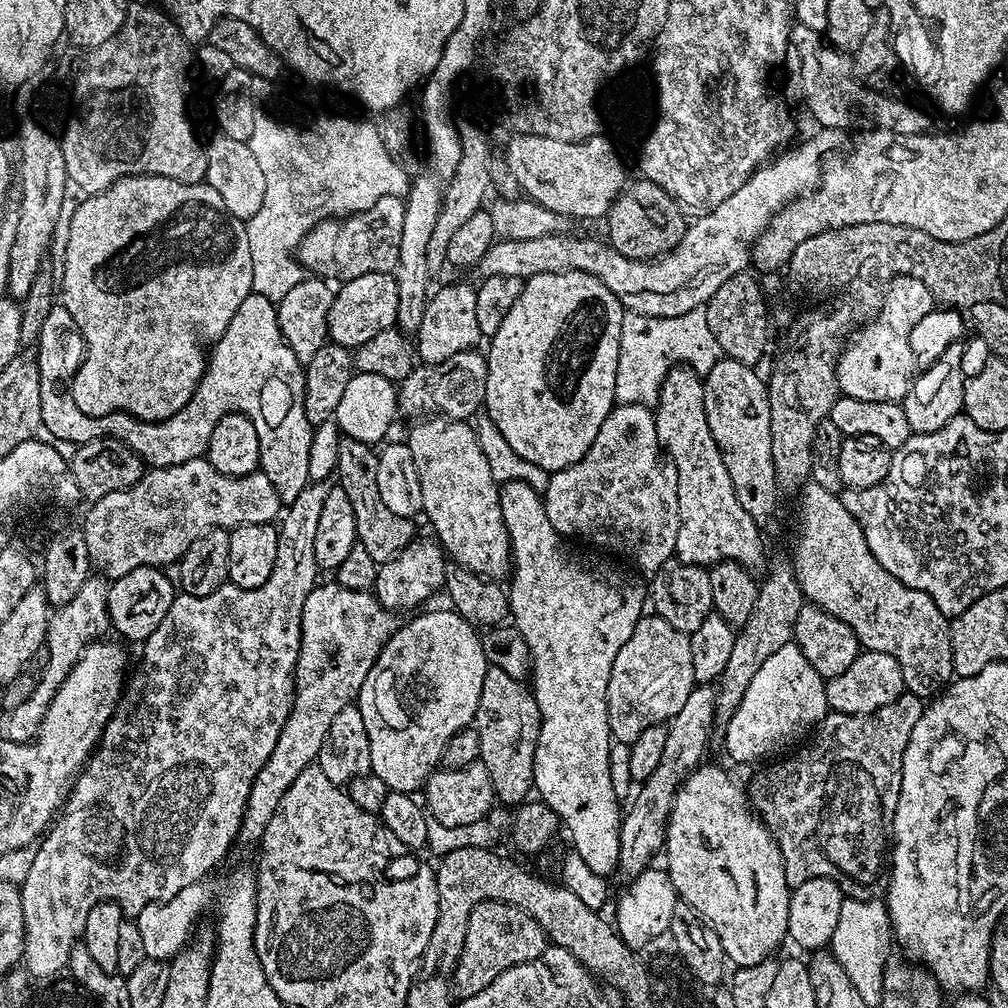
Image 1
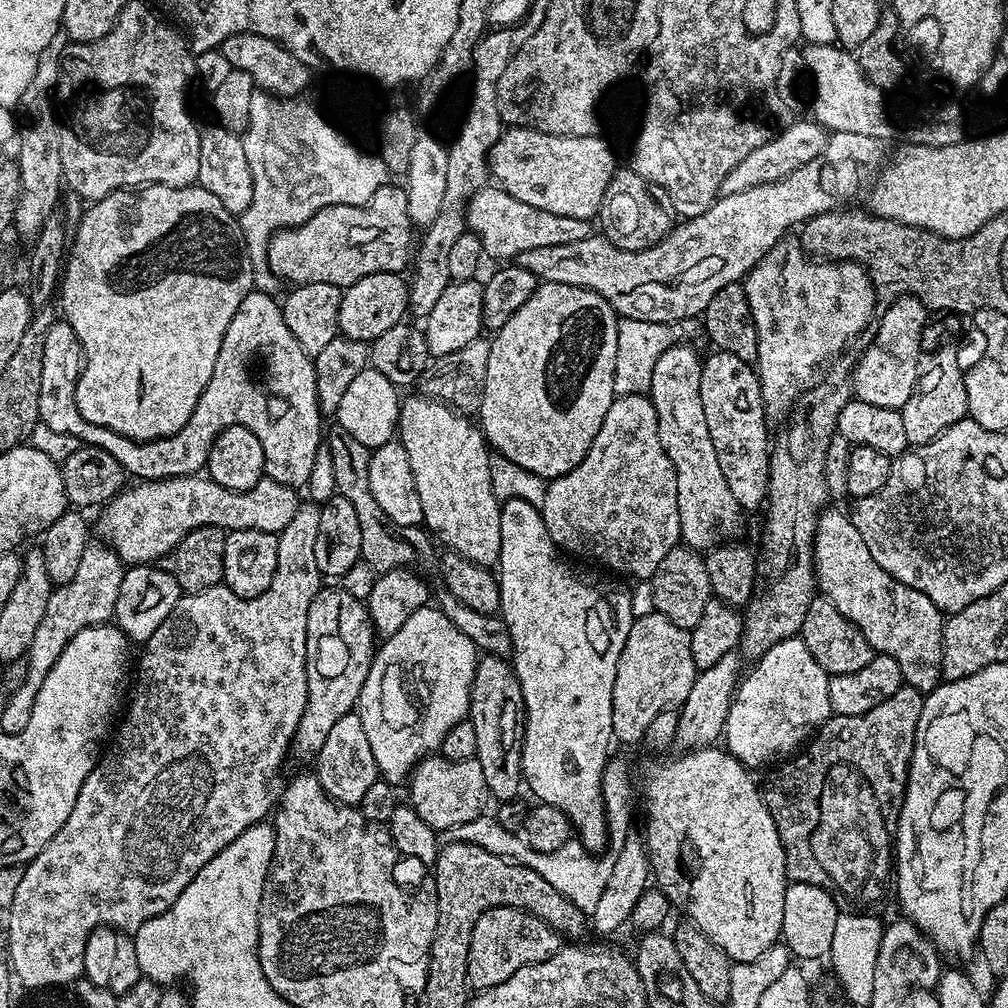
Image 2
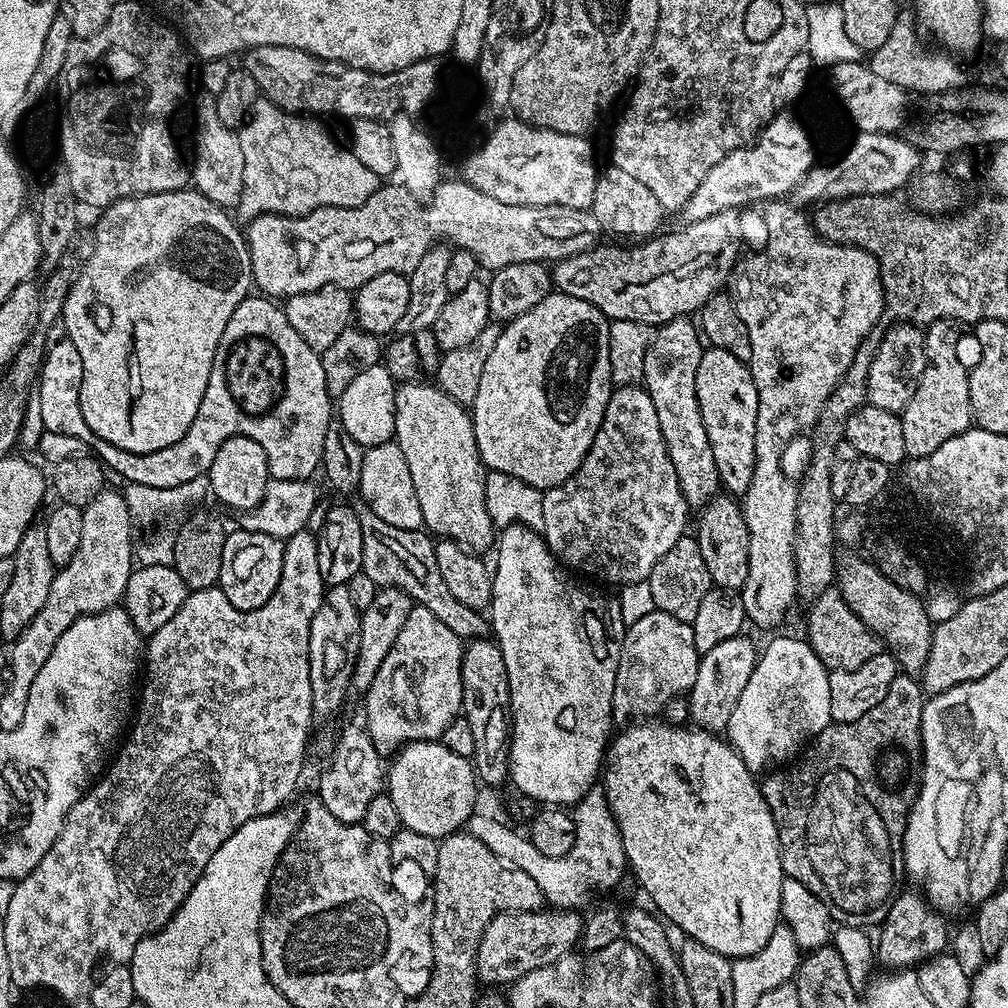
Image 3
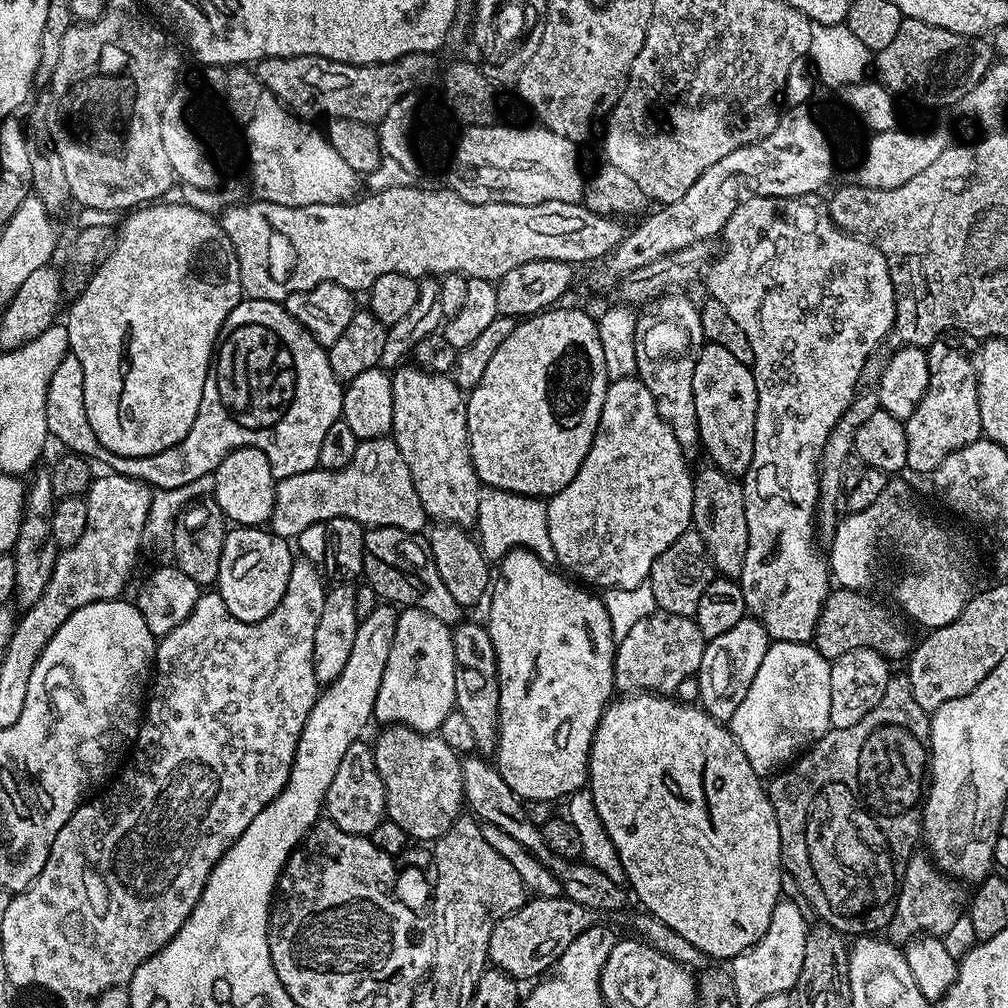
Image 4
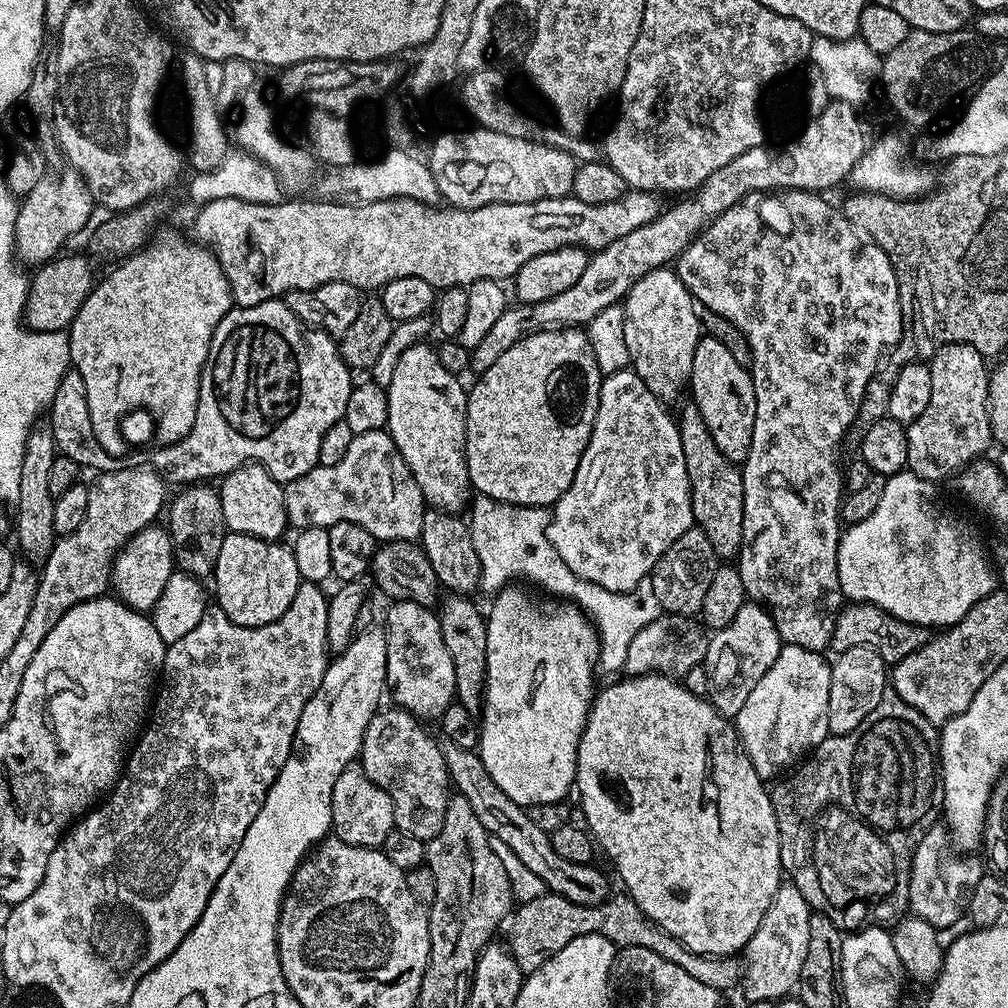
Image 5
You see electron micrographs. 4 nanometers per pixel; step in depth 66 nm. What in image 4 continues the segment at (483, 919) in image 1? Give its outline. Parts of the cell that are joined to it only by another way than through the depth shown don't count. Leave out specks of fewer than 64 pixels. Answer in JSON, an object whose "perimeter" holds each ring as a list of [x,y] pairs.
{"perimeter":[[[563,894],[529,899],[517,912],[502,918],[494,926],[494,934],[490,934],[488,943],[491,967],[499,968],[520,982],[531,976],[543,977],[562,958],[566,946],[593,923],[594,913],[590,909],[568,900]]]}

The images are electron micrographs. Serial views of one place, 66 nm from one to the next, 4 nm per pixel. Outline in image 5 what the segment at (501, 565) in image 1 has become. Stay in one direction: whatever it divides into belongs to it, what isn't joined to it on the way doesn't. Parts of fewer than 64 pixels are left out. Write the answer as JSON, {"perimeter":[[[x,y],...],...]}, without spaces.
{"perimeter":[[[428,342],[410,346],[402,358],[398,358],[398,366],[394,366],[394,378],[390,378],[388,393],[388,422],[386,431],[392,437],[394,446],[402,454],[406,466],[410,466],[410,474],[414,474],[414,482],[424,495],[425,505],[438,512],[460,514],[469,507],[474,496],[470,482],[468,464],[464,452],[466,442],[466,414],[468,413],[468,392],[460,385],[461,377],[457,373],[446,370],[440,364],[440,353]]]}

